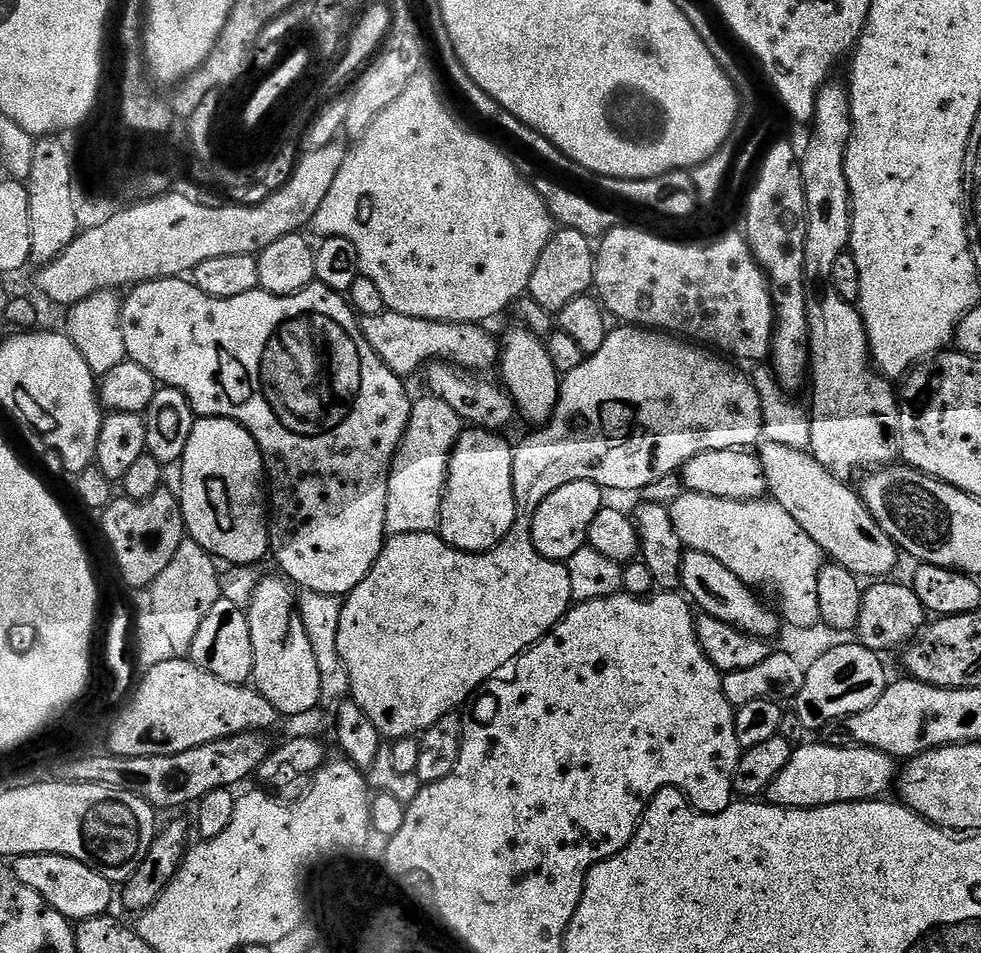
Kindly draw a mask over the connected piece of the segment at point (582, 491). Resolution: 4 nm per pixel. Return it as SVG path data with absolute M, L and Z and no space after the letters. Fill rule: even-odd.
M592 480L567 482L558 487L534 514L532 526L532 541L538 550L548 560L566 562L578 550L582 550L588 544L588 531L590 522L599 514L600 509L605 507L605 493L601 487Z

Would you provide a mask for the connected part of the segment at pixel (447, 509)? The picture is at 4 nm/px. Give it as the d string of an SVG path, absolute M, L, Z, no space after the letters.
M479 426L461 431L448 463L448 481L444 487L444 501L440 511L439 536L463 552L488 552L506 538L515 525L514 484L511 482L513 445L503 440L503 435Z

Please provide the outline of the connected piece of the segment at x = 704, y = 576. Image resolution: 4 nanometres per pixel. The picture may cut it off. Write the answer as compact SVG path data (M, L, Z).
M685 551L680 582L683 591L690 597L691 603L703 615L718 618L748 636L755 636L757 640L768 642L771 641L771 636L779 634L780 624L782 625L781 617L777 613L776 617L752 593L755 591L749 585L744 584L742 578L738 578L738 574L726 570L726 566L718 562L718 558L710 558L710 554L701 552Z

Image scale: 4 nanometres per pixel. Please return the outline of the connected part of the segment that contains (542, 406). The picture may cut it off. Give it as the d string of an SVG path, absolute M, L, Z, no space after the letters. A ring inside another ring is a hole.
M515 326L502 336L502 347L498 361L499 379L502 381L512 400L516 403L521 417L525 416L532 426L544 426L555 414L559 402L562 373L554 366L554 358L550 358L548 345L541 337L524 326Z

